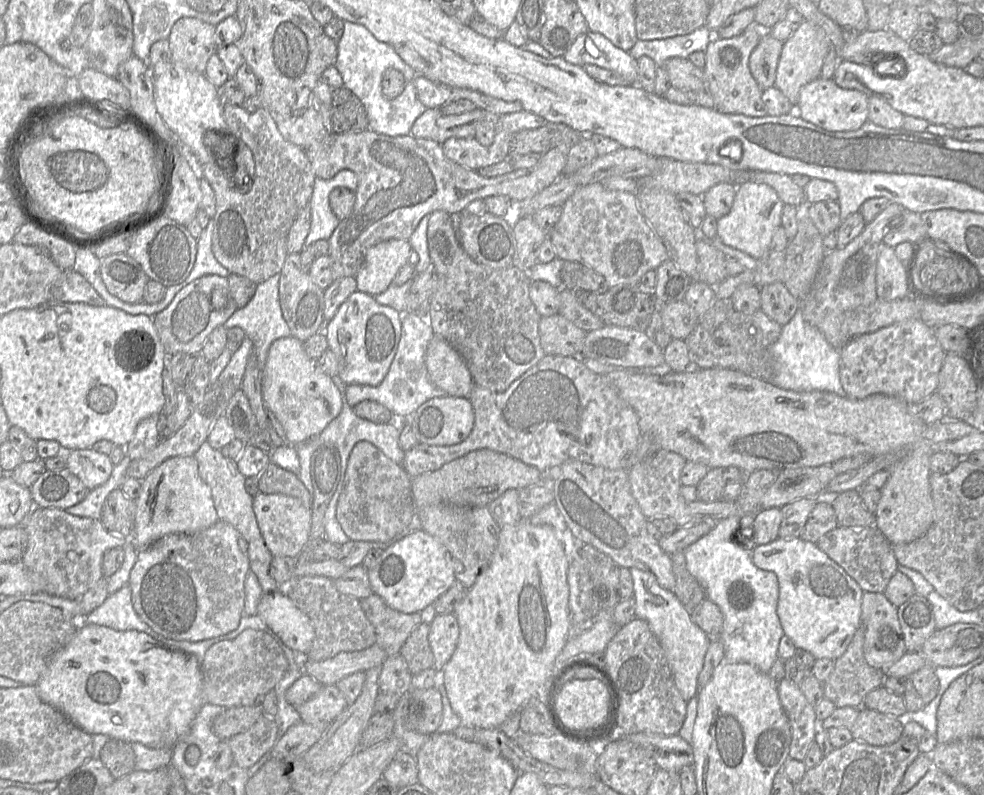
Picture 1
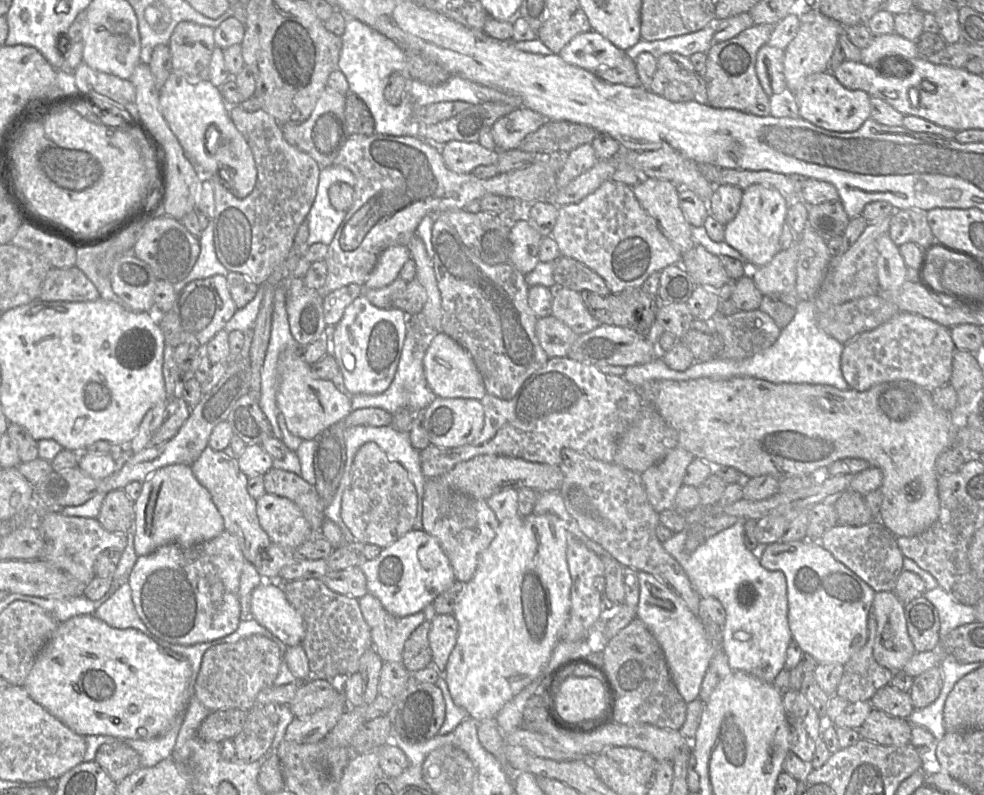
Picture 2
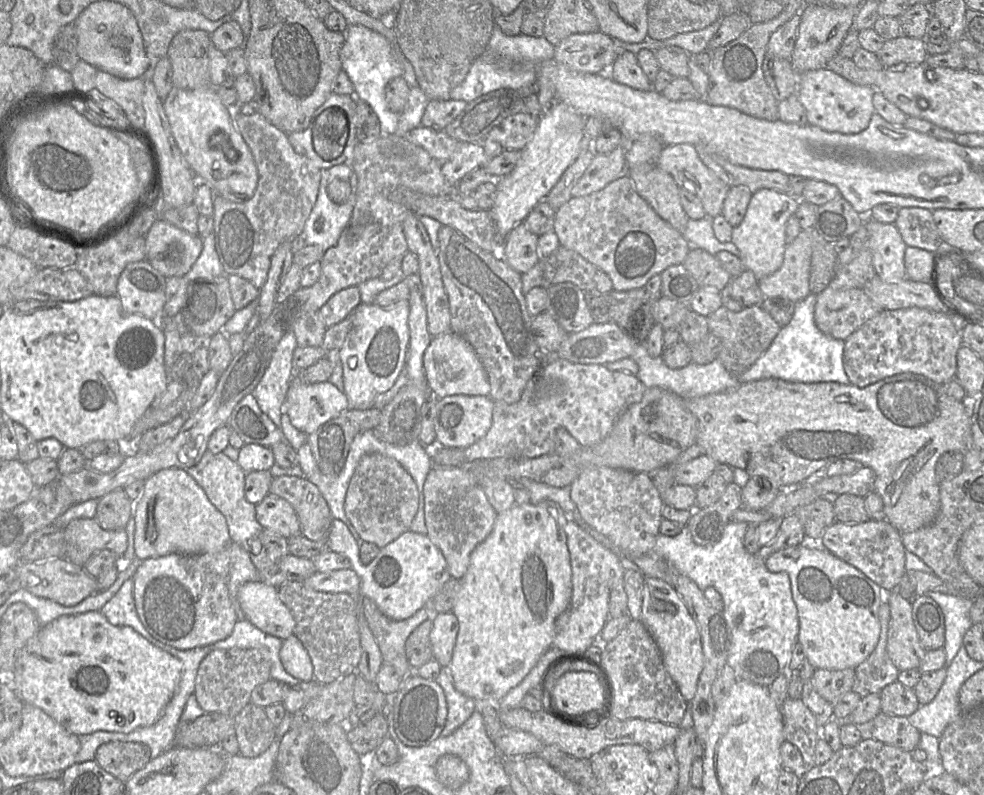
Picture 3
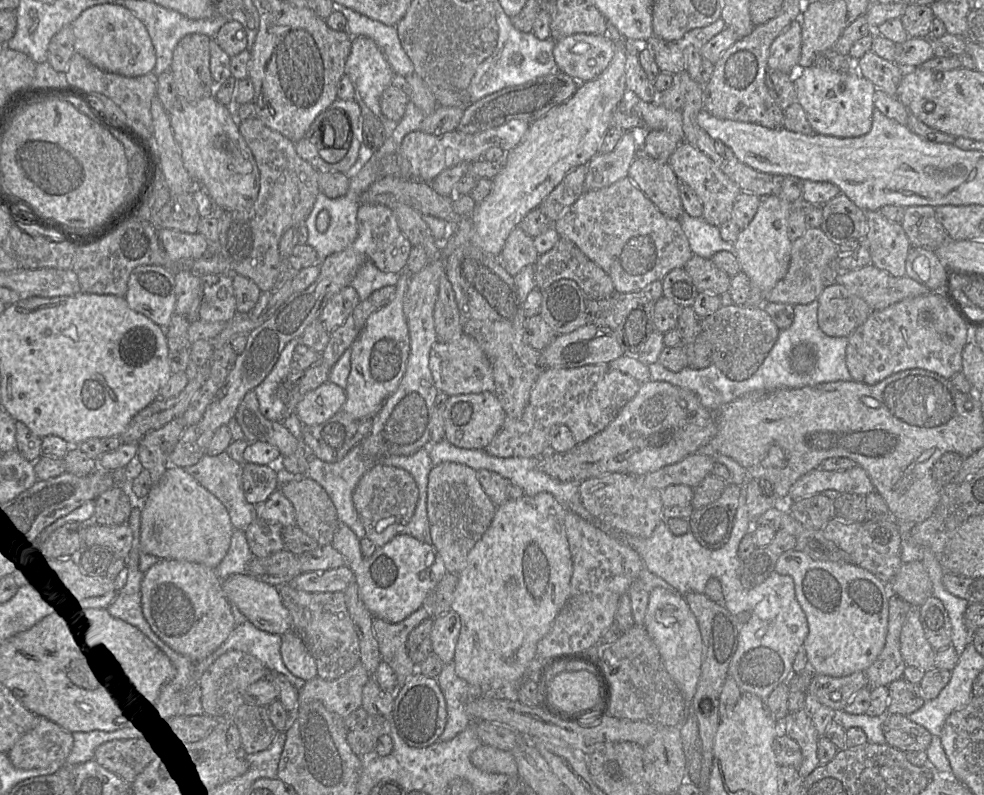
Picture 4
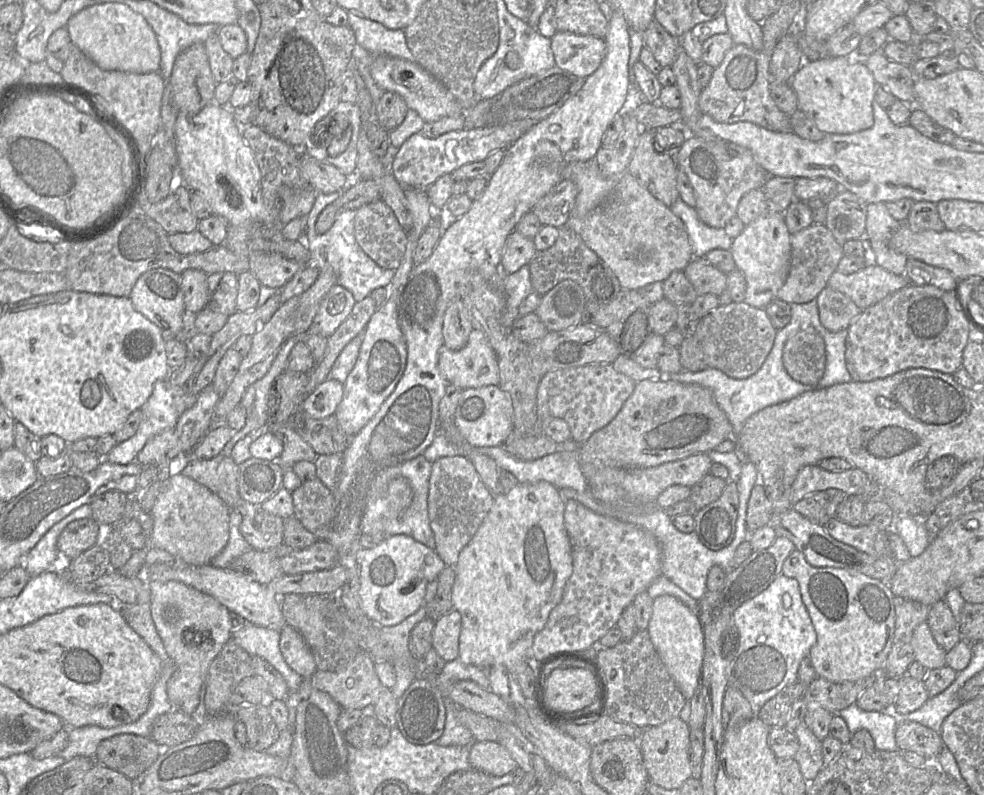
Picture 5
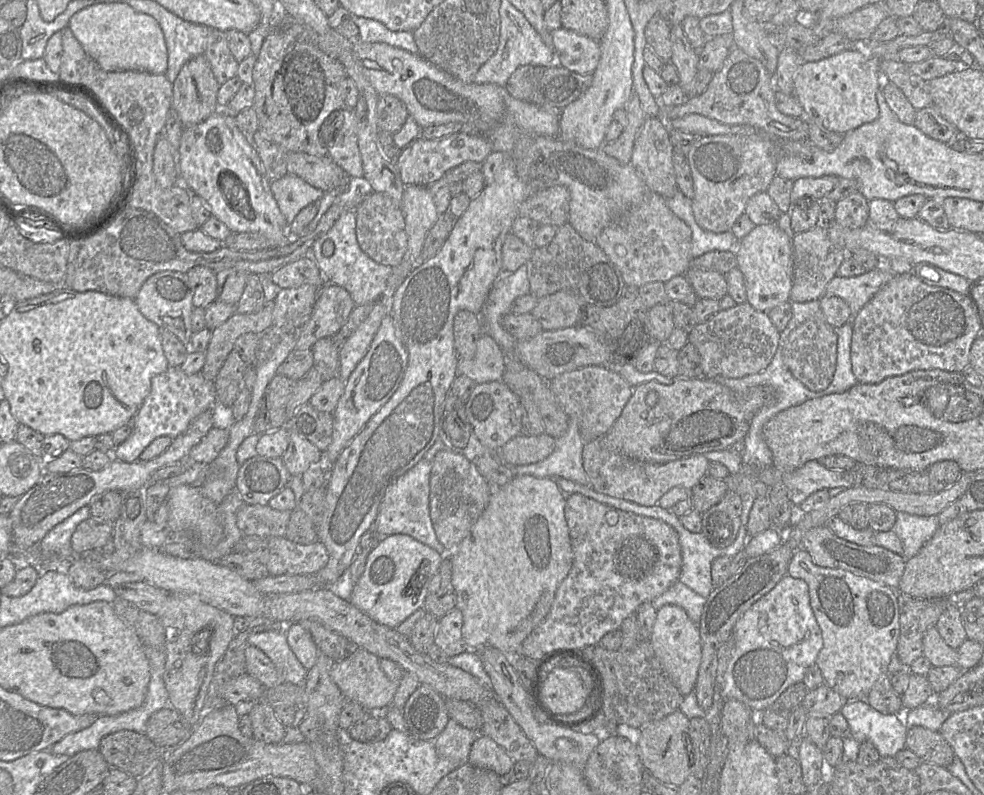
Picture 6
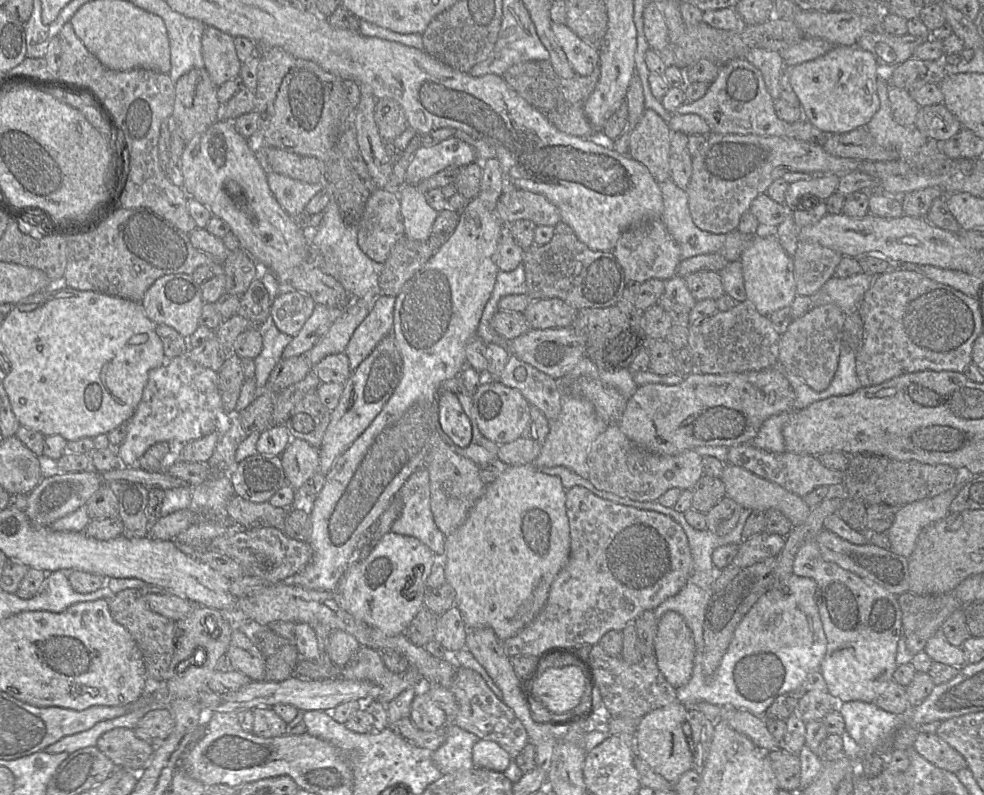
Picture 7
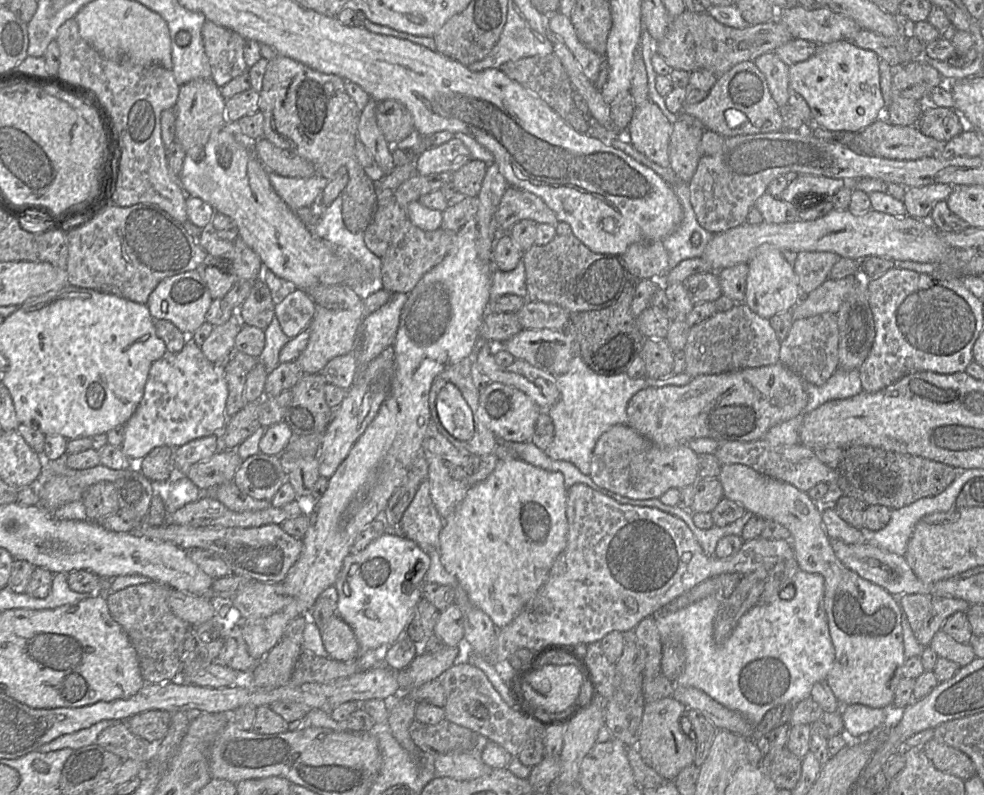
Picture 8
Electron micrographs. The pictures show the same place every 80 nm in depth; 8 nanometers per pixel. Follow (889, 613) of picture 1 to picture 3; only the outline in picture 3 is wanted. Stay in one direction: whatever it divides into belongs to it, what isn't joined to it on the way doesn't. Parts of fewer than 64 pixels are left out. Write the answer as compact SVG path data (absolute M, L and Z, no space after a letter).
M897 591L886 594L885 602L889 605L890 620L887 634L887 654L899 671L918 669L926 650L921 646L912 619L912 601L904 599Z

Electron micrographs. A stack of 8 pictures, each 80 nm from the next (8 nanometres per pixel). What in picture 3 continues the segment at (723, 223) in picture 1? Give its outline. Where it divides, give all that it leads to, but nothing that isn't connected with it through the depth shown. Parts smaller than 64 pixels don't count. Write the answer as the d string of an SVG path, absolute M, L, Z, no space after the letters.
M760 189L752 194L751 200L742 222L733 228L731 241L740 251L739 258L746 270L751 271L757 279L769 276L776 272L782 265L786 249L786 223L793 216L800 203L789 193L781 193L771 189Z

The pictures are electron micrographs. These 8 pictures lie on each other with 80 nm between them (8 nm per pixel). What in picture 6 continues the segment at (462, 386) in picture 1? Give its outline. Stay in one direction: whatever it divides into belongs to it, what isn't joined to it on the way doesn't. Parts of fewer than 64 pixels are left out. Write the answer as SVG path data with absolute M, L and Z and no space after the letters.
M483 332L471 359L458 358L457 375L465 375L476 384L501 381L505 367L505 354L496 341Z

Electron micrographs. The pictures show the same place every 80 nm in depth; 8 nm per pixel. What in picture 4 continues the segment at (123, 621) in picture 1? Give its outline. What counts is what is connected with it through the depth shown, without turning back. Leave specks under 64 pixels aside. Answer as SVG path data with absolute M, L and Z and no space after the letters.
M140 542L139 548L133 549L131 548L127 559L126 559L126 567L127 567L127 578L123 587L118 591L116 599L110 604L107 608L107 611L116 618L119 618L132 626L136 627L140 630L150 641L152 641L161 651L164 653L168 653L164 649L164 643L151 629L149 623L143 616L142 606L141 606L141 582L144 576L144 572L139 570L139 556L140 556Z

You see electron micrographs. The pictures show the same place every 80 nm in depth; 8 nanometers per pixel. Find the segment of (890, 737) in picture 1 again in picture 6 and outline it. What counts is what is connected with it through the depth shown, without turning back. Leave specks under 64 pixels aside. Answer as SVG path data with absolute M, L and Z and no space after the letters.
M922 726L907 729L905 745L922 761L941 767L948 768L955 758L952 747L940 732Z

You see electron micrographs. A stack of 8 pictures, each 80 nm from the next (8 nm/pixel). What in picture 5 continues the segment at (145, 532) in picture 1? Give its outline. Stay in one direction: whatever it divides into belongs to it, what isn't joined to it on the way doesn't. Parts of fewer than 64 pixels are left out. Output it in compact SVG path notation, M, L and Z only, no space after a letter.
M179 471L168 478L150 514L153 527L149 546L163 549L187 565L210 564L229 540L230 508L207 487Z

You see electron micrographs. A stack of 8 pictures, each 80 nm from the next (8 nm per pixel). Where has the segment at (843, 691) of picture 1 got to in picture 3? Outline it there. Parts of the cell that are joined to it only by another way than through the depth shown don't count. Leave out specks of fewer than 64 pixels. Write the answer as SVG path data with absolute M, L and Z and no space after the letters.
M884 602L879 609L879 622L880 622L880 636L878 643L873 652L867 657L865 661L859 664L855 671L855 679L852 687L852 692L865 697L870 693L880 693L880 691L888 684L897 681L899 670L893 664L887 654L887 634L890 620L889 605Z

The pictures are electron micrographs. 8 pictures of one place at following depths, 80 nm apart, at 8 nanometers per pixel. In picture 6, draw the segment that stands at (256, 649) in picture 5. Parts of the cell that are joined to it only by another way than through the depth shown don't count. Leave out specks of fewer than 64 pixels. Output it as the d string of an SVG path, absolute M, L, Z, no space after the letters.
M261 631L248 636L249 645L262 650L274 663L282 681L304 685L306 670L287 642L286 631Z

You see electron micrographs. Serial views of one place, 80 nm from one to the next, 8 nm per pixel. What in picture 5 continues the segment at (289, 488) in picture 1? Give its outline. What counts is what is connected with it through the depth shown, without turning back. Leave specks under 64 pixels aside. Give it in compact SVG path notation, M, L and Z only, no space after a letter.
M315 478L302 483L291 492L294 516L318 540L328 540L329 528L335 512L335 497L323 482Z

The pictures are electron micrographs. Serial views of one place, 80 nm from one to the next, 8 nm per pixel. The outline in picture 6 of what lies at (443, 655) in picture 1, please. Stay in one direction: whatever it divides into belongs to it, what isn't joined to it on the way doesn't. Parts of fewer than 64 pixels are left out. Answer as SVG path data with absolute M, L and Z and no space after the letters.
M454 607L439 619L434 643L448 656L453 657L467 650L462 637L462 613Z

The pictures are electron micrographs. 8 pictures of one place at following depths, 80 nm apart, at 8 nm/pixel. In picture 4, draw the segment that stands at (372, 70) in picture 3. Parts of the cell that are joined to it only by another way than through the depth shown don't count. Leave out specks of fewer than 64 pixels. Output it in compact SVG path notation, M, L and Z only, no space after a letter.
M352 37L350 54L345 64L345 74L350 78L359 100L378 119L385 132L385 139L392 134L397 123L381 112L380 98L395 76L377 44L367 37Z

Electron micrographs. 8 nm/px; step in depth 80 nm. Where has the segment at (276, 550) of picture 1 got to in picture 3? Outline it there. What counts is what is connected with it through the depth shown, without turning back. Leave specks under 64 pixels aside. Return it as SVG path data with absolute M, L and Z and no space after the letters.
M269 493L255 505L260 525L285 538L301 534L300 522L293 506L284 498Z

